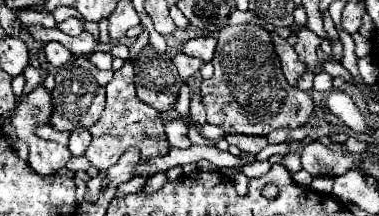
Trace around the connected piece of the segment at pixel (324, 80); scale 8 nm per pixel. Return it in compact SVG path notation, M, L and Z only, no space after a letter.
M325 71L317 73L317 75L315 75L315 79L313 79L313 89L315 89L315 91L319 91L319 93L331 91L331 75L329 75L329 73L325 73Z

